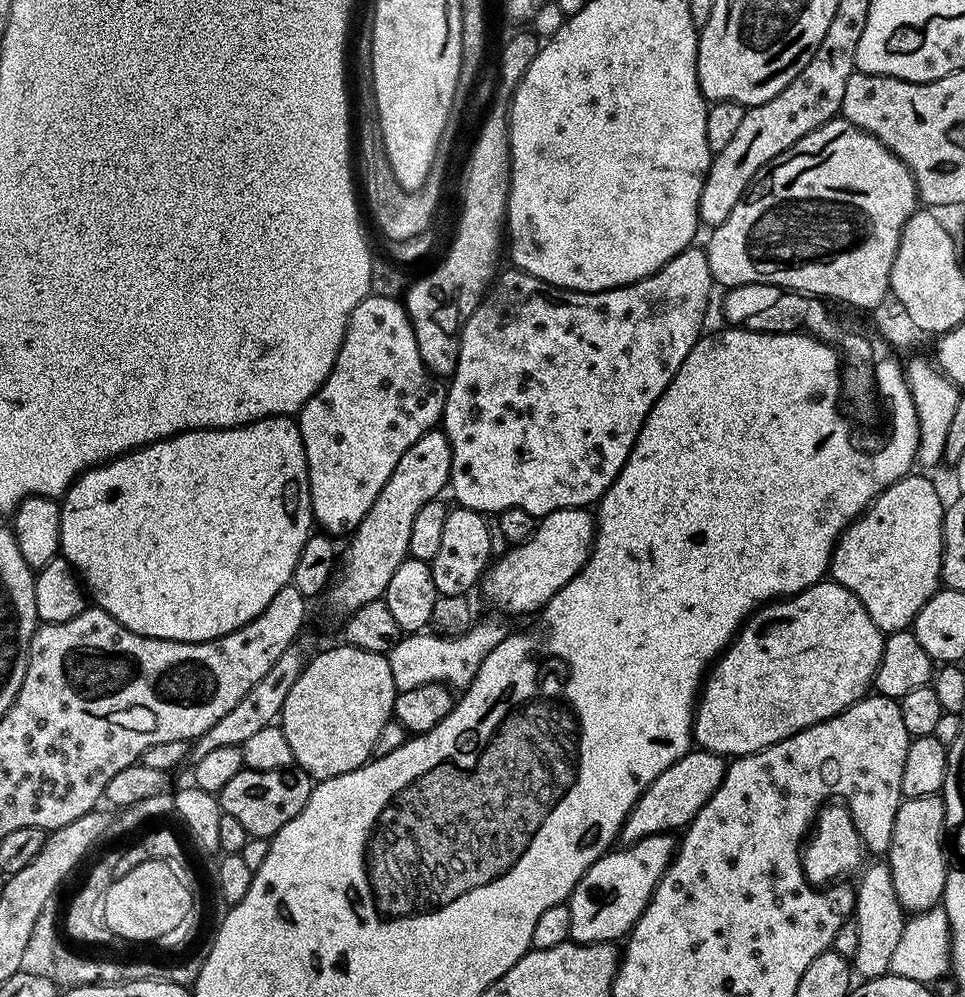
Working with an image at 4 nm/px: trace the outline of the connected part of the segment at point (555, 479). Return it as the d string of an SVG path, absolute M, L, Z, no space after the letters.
M689 246L660 271L640 280L636 284L628 284L624 288L611 288L608 292L572 292L568 288L555 288L553 284L542 282L542 278L534 278L528 272L511 270L480 301L476 312L464 324L460 334L460 353L458 366L450 377L446 388L442 431L450 442L450 493L455 503L462 508L475 512L501 513L507 508L521 508L531 516L548 516L554 510L567 508L588 508L595 505L604 491L618 478L622 466L626 466L626 458L636 445L638 434L658 398L670 386L670 382L678 374L682 362L686 362L686 354L700 341L704 328L704 315L708 312L708 299L712 296L714 281L710 274L710 262L707 251L703 247Z

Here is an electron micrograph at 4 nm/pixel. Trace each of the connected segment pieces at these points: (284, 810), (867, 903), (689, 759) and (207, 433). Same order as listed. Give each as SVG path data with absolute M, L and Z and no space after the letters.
M295 766L282 772L255 772L244 768L218 793L220 811L238 818L249 837L271 838L278 830L282 830L282 826L286 826L286 822L290 822L290 818L298 818L298 814L302 814L313 787L312 777Z
M872 863L876 864L865 870L864 877L856 888L854 919L858 926L858 954L854 954L850 962L855 975L864 980L889 975L890 958L898 946L898 941L902 939L902 930L906 923L906 913L898 902L898 894L894 890L894 882L887 863Z
M689 750L674 766L662 770L654 782L636 799L636 804L630 810L630 814L624 820L618 837L621 845L627 846L638 842L643 836L653 836L659 832L675 833L688 827L688 823L710 802L714 790L722 786L724 769L726 767L725 757L716 752L705 752L703 750Z
M267 416L237 428L199 428L167 436L164 440L147 444L145 448L118 456L107 464L89 468L70 485L60 500L60 551L75 569L87 595L96 599L93 600L95 607L113 616L131 632L159 640L184 640L187 644L216 640L258 618L258 614L270 606L274 594L292 582L294 566L298 566L298 554L302 554L302 546L306 546L313 532L306 450L299 423L292 416Z

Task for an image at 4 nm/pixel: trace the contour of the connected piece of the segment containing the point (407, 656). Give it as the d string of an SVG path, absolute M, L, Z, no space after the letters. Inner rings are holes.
M496 620L485 624L473 623L463 636L441 636L432 630L401 635L400 641L387 652L390 674L394 674L397 692L414 690L418 686L445 683L456 690L463 690L482 666L486 654L498 646L506 635L506 629Z

